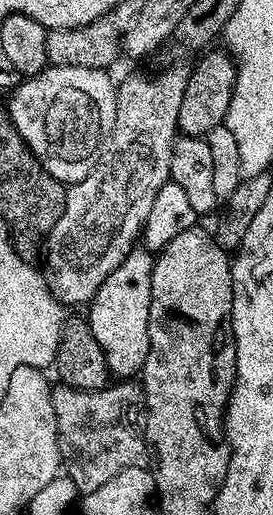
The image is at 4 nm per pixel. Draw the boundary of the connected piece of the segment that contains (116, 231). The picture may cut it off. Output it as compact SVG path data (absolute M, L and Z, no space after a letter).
M179 63L176 67L167 67L164 71L157 72L156 75L131 75L124 83L118 84L115 93L117 117L102 151L99 152L99 162L80 183L72 183L67 187L65 209L45 240L47 288L60 303L90 304L105 277L109 277L109 273L113 273L113 269L117 269L117 265L121 265L121 261L125 261L125 257L136 246L158 190L171 177L169 161L179 131L181 97L185 97L185 85L190 76L191 67Z

